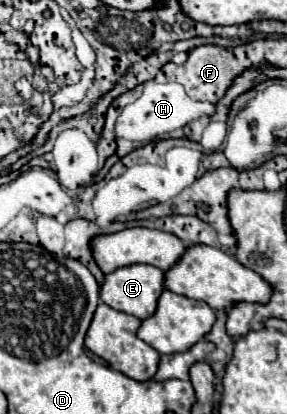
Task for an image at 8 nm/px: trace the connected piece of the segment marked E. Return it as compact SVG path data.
M128 265L120 267L108 275L104 275L104 283L100 285L100 299L116 311L130 313L138 319L150 317L156 309L156 301L164 291L164 271L152 265Z

